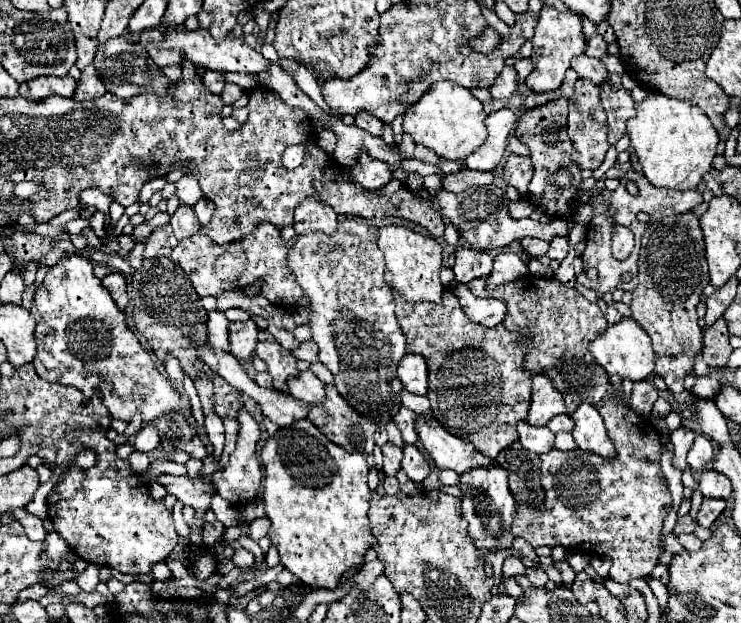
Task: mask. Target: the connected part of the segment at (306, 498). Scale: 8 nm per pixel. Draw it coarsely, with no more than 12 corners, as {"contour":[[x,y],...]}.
{"contour":[[309,420],[261,448],[269,540],[305,586],[363,562],[367,456]]}

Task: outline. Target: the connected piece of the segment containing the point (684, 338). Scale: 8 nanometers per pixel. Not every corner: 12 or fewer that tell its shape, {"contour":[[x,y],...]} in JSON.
{"contour":[[699,218],[649,224],[631,312],[675,394],[701,352]]}

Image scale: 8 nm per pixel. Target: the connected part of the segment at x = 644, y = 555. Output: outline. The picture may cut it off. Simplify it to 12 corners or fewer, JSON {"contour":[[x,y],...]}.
{"contour":[[625,402],[599,414],[617,454],[543,454],[543,506],[517,502],[533,548],[657,566],[673,500],[657,430]]}

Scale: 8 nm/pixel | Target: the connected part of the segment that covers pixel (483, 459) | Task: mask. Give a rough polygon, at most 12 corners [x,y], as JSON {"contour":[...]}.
{"contour":[[417,416],[421,448],[437,468],[461,474],[495,464],[435,418]]}

